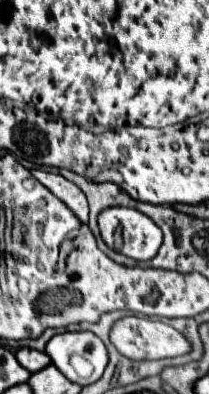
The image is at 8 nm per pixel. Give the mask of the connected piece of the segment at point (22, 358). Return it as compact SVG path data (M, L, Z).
M28 347L20 349L20 351L16 353L16 357L18 357L18 363L20 363L24 369L28 369L30 373L40 371L40 369L44 369L46 365L50 365L50 357L48 357L46 353L36 351L36 349L28 349Z

